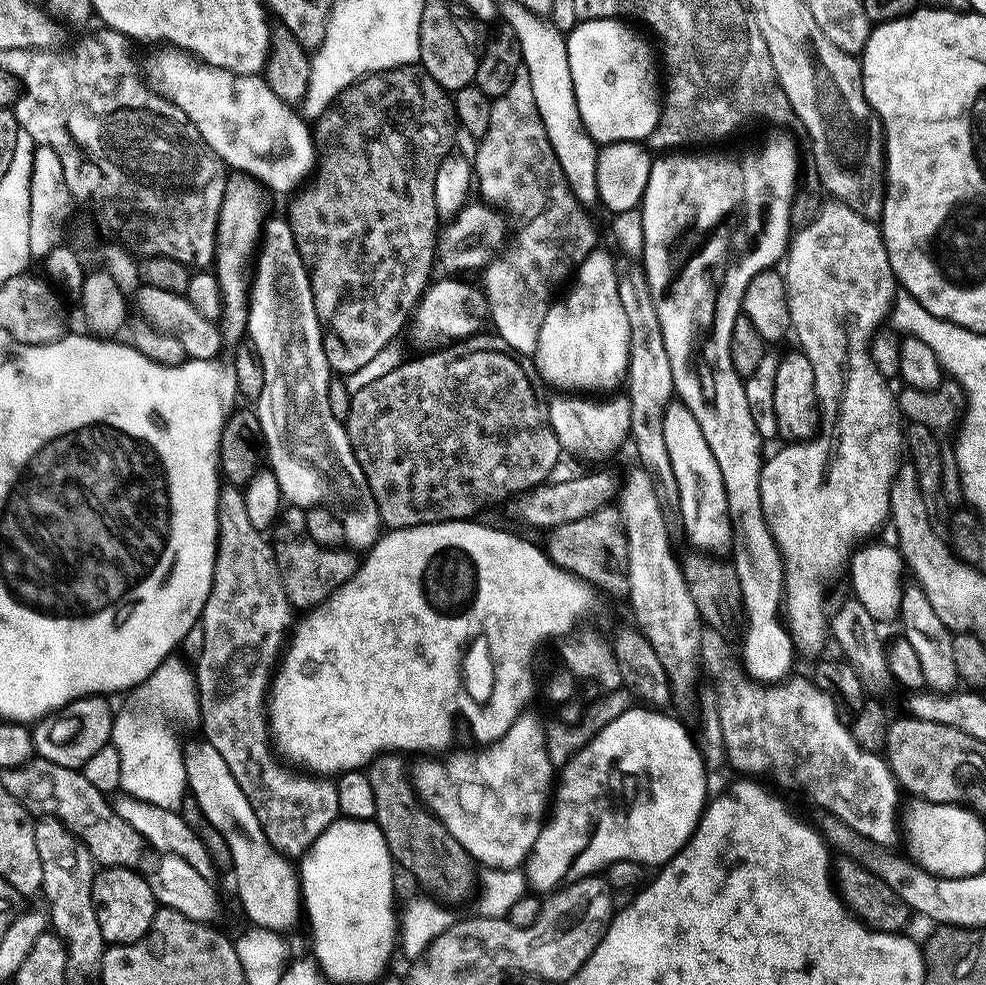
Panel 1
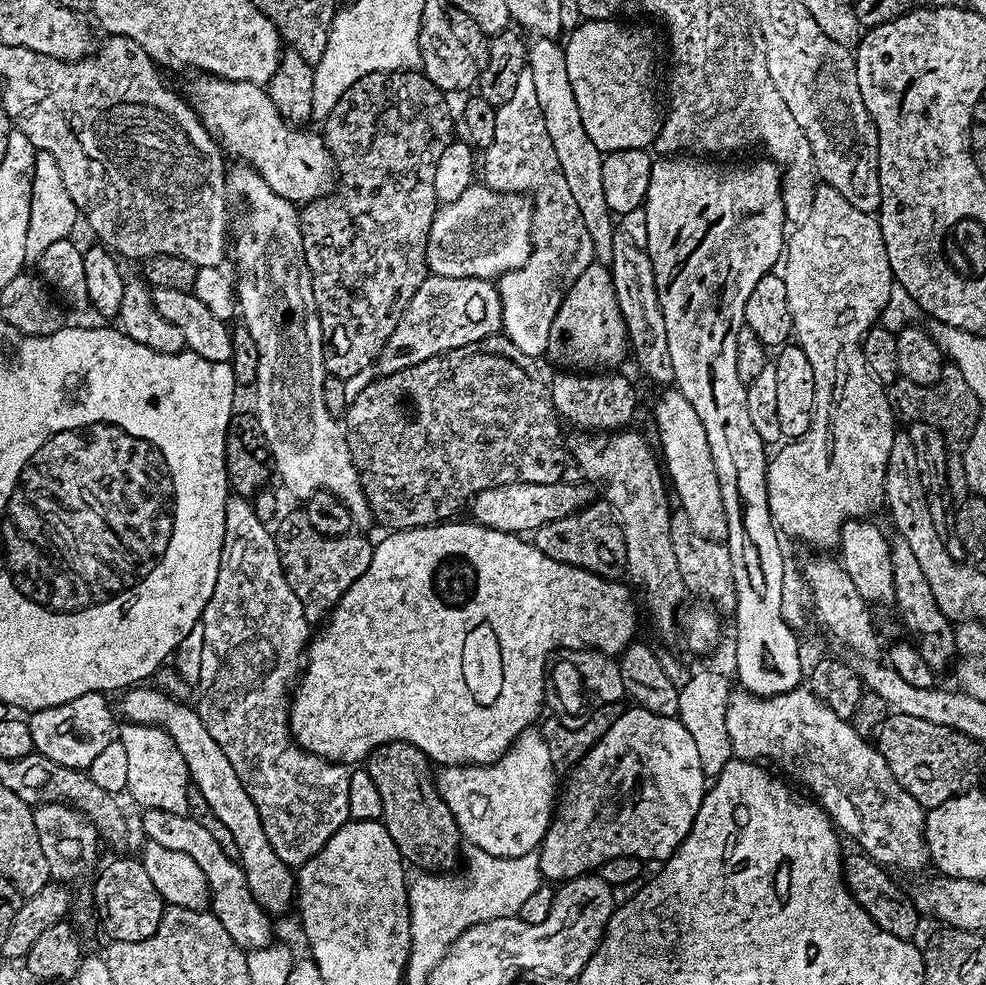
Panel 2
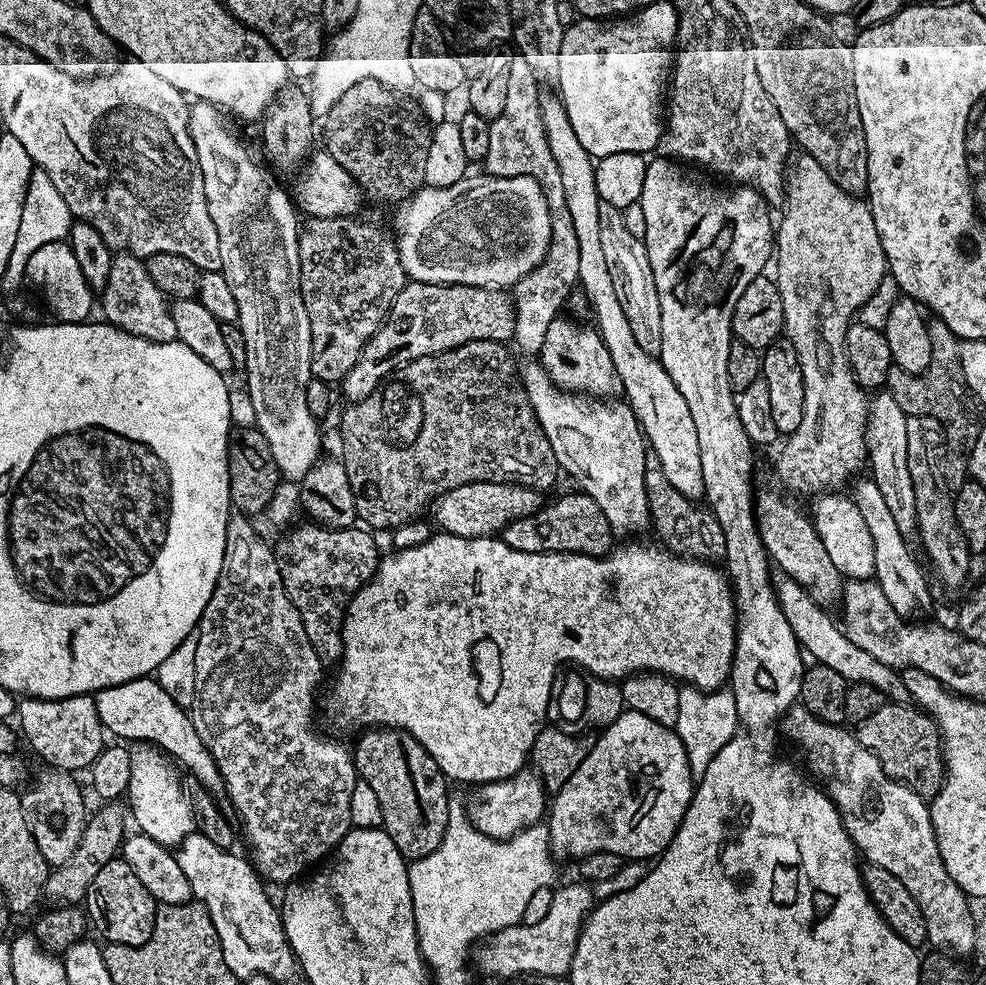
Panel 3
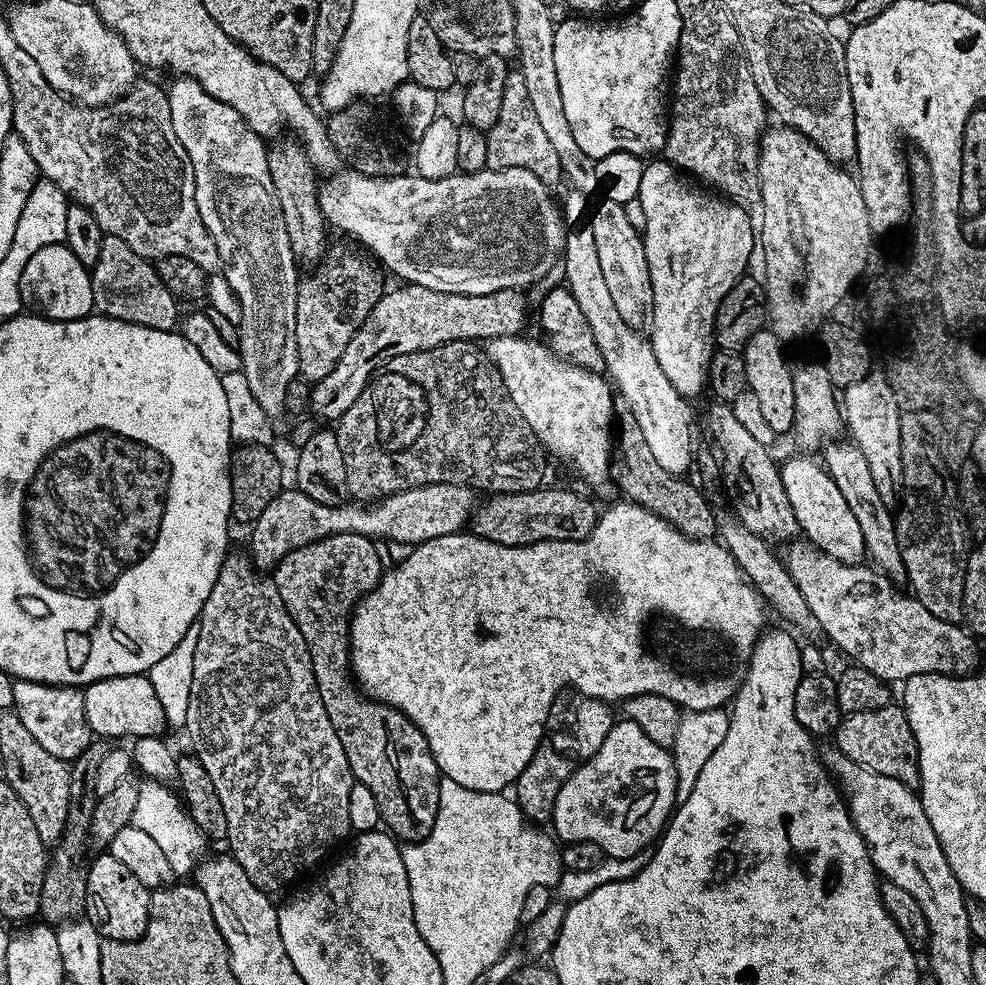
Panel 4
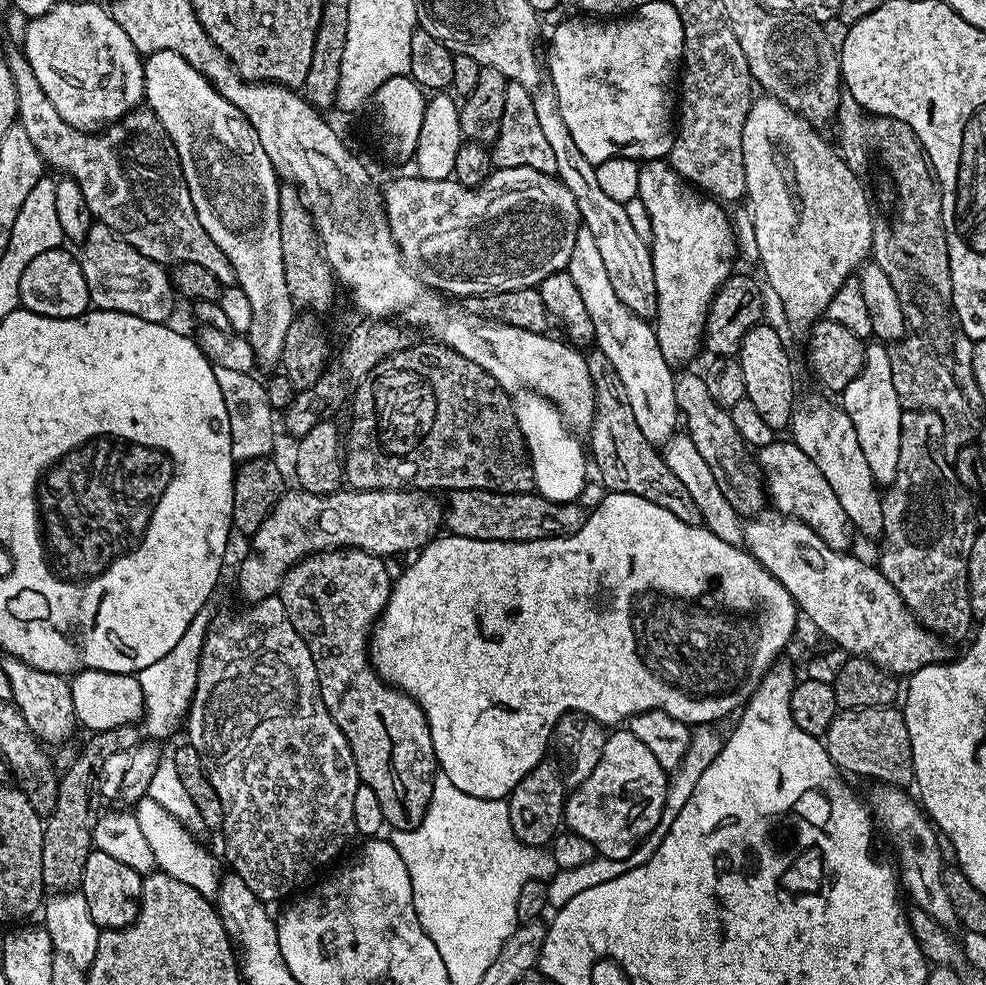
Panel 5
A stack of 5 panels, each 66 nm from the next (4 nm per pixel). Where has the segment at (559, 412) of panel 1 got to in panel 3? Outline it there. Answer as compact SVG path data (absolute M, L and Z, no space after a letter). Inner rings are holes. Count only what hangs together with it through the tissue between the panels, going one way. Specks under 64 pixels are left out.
M561 314L554 322L550 322L550 330L546 330L546 342L542 342L538 353L538 363L548 372L556 387L569 394L587 394L592 398L616 398L623 393L622 378L618 378L618 366L610 358L610 350L606 350L606 342L600 337L595 327L587 328L576 320L567 320Z

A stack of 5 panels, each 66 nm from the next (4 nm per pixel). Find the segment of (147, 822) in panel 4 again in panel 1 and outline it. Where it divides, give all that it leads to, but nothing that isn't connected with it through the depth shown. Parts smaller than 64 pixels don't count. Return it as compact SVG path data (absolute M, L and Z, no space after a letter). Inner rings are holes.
M180 654L167 656L147 680L135 689L136 697L129 708L115 713L112 721L111 743L118 749L118 758L122 758L122 782L120 788L125 793L148 801L154 806L179 809L186 800L188 782L186 752L180 749L180 740L172 729L172 720L183 716L195 717L198 712L197 673Z

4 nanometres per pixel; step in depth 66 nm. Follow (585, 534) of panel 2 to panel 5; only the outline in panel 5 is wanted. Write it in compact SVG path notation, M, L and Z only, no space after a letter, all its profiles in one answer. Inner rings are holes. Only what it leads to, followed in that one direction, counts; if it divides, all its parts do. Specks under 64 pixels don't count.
M462 488L446 500L446 528L451 535L479 540L545 540L547 536L572 536L583 526L586 512L579 503L559 504L530 492L487 492Z

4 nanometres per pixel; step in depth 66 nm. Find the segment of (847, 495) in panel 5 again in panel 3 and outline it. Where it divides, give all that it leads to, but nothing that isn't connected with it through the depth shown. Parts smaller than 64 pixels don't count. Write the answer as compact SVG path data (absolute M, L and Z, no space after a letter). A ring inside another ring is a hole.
M864 478L856 484L854 499L861 512L866 527L870 529L870 538L874 542L874 579L882 586L882 594L886 594L886 602L894 606L901 616L911 617L911 612L924 612L932 604L932 594L928 590L928 582L920 570L920 564L912 557L908 549L909 541L898 530L890 509L886 507L886 498L882 498L882 490L870 478Z

